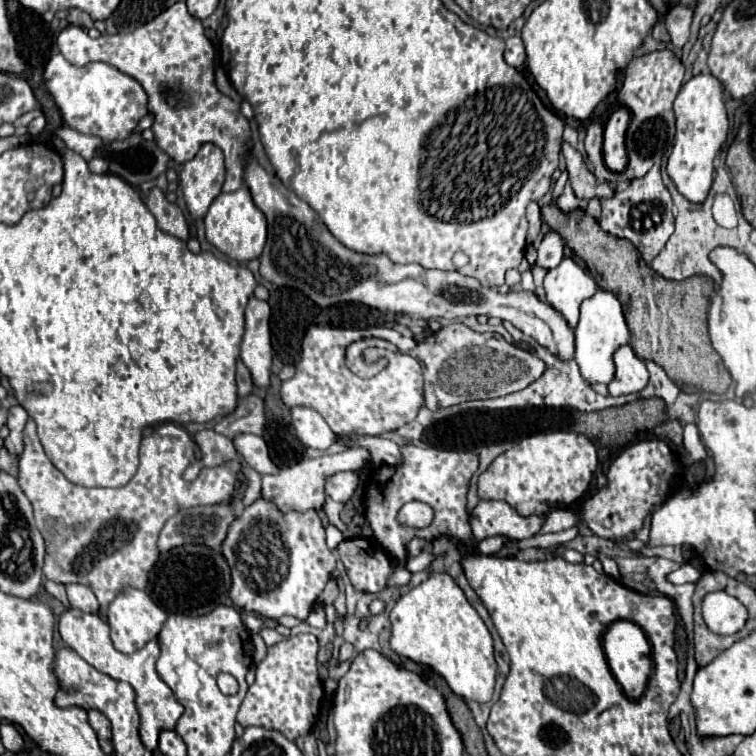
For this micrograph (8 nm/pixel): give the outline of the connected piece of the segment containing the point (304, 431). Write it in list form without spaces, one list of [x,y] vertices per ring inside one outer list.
[[[293,407],[291,417],[293,417],[291,423],[297,431],[297,437],[305,447],[325,451],[335,443],[337,439],[335,433],[329,429],[325,419],[317,411],[307,407]]]

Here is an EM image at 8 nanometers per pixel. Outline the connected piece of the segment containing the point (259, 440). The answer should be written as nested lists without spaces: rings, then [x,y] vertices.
[[[237,435],[235,437],[235,449],[239,451],[239,455],[261,475],[265,473],[277,473],[279,467],[273,463],[273,459],[269,457],[269,449],[263,437],[259,435]]]

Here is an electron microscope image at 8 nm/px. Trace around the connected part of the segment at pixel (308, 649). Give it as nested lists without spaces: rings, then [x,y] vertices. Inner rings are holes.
[[[311,633],[287,637],[271,645],[267,649],[267,657],[257,665],[255,683],[249,685],[249,691],[237,713],[237,721],[243,727],[263,725],[265,729],[277,729],[289,741],[311,733],[319,713],[319,701],[323,697],[323,685],[317,675],[317,651],[319,639]]]

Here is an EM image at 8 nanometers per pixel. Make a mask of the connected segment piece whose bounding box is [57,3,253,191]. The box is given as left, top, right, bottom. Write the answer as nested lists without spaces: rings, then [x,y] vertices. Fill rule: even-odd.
[[[175,3],[167,11],[163,11],[159,17],[155,17],[151,23],[135,29],[133,33],[123,33],[123,35],[99,35],[97,39],[91,39],[87,31],[79,25],[69,25],[65,27],[59,37],[57,37],[57,47],[65,55],[65,59],[77,67],[83,67],[91,61],[103,61],[119,71],[131,75],[137,79],[147,97],[149,97],[149,111],[155,113],[155,123],[153,123],[153,133],[155,133],[155,143],[163,147],[163,151],[181,165],[193,155],[197,154],[197,149],[205,143],[213,143],[220,147],[225,157],[225,185],[223,191],[237,191],[243,185],[244,164],[248,155],[252,152],[253,143],[251,131],[249,131],[249,121],[241,115],[239,103],[229,99],[227,95],[219,93],[215,87],[215,73],[213,73],[213,47],[211,41],[205,37],[203,25],[199,19],[191,17],[187,13],[185,3]]]

